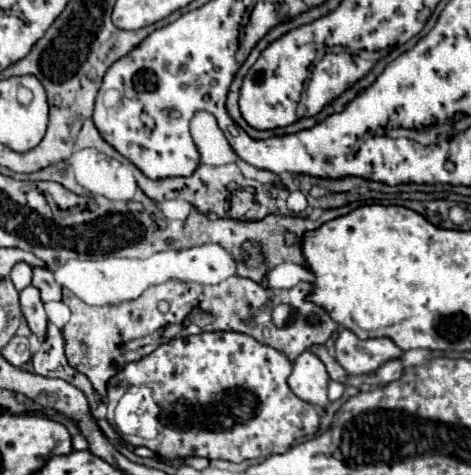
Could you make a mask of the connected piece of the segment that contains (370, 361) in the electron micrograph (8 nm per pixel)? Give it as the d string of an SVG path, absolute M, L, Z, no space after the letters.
M343 330L335 340L335 360L349 376L373 372L387 360L401 356L403 350L397 348L389 338L361 340L353 332Z

